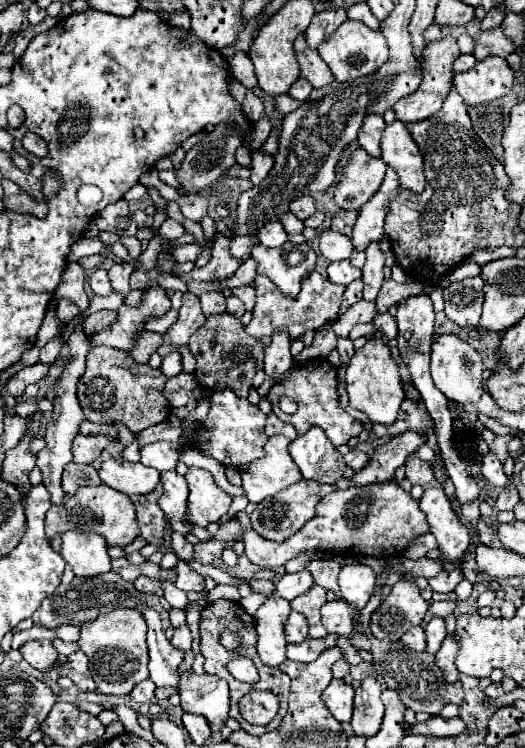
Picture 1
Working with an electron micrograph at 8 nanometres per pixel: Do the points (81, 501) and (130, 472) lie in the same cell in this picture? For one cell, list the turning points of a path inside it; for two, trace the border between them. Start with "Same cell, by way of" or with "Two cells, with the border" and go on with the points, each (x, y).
Two cells, with the border (102, 482), (105, 485), (108, 485), (110, 488), (116, 489), (118, 492), (124, 493), (126, 496), (130, 496)

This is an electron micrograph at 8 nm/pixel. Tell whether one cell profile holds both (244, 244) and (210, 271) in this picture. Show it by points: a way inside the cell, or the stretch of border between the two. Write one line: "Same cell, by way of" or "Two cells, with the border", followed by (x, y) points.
Two cells, with the border (231, 239), (231, 255), (233, 255), (233, 257), (241, 258), (243, 260)

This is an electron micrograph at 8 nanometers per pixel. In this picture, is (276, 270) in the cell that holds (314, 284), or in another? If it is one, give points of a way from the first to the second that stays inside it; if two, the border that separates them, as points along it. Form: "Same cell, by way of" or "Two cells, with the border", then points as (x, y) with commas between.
Two cells, with the border (257, 274), (269, 278), (287, 297), (293, 298), (300, 293), (302, 280), (315, 270)

